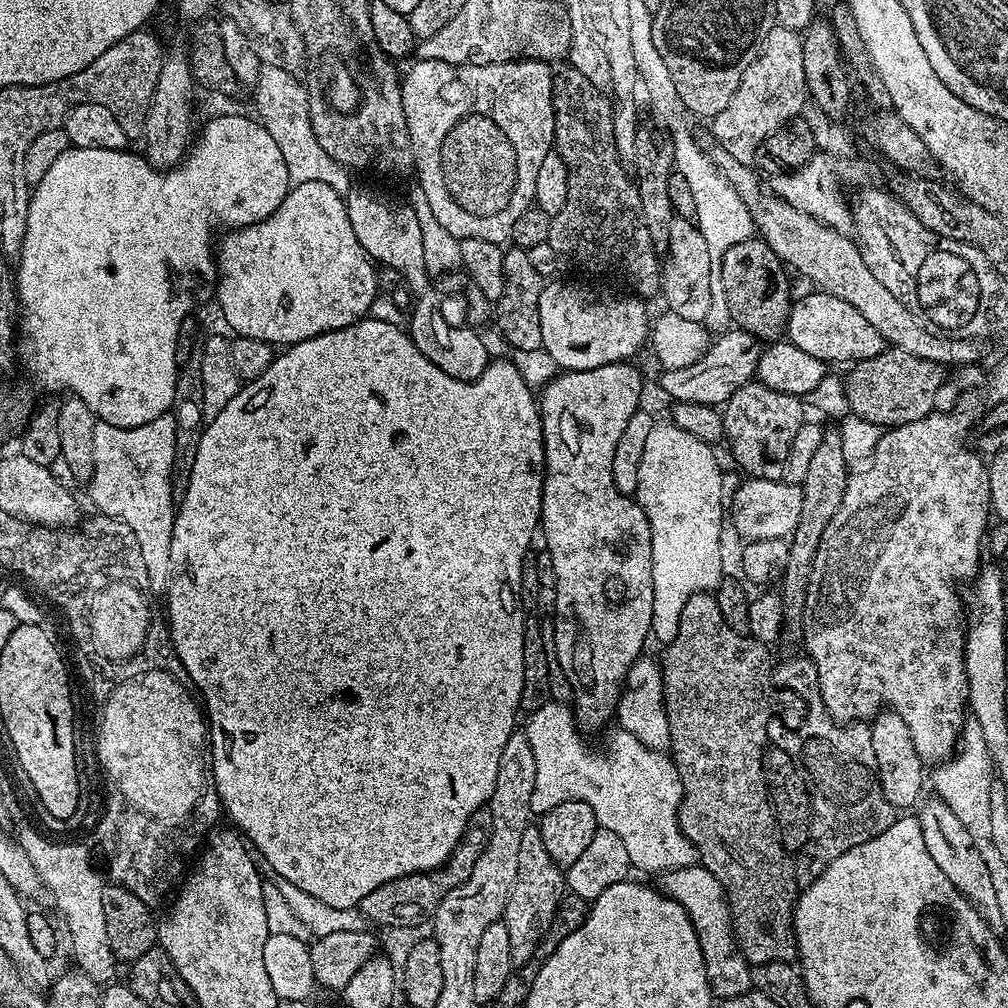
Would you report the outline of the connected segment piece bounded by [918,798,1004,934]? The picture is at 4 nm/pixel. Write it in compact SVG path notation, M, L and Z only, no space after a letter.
M927 800L919 805L918 819L930 858L934 858L938 870L942 870L946 878L950 878L952 885L972 903L974 910L978 910L978 914L992 927L993 932L1003 933L1004 908L1000 905L1000 892L996 889L996 880L988 869L989 861L984 860L982 854L978 854L978 849L970 842L969 832L962 827L957 815L944 800Z

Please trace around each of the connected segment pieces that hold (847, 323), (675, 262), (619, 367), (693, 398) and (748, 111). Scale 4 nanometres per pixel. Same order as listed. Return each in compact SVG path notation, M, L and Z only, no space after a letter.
M819 290L812 291L792 303L786 329L787 339L802 351L827 364L853 364L877 357L885 351L886 342L856 307L840 298Z
M674 218L668 231L666 259L660 274L660 292L668 305L667 311L678 314L690 322L704 324L714 297L710 292L710 251L706 240L693 221Z
M621 362L618 364L603 364L581 372L561 371L544 385L538 396L540 421L544 427L544 485L542 486L542 510L540 511L540 528L544 532L544 544L552 555L552 576L556 579L556 633L550 640L556 643L554 660L562 671L568 675L568 684L572 687L571 707L577 725L585 733L596 732L607 720L613 719L616 711L616 701L620 698L620 689L635 660L641 659L644 643L650 640L652 630L652 615L654 614L654 574L652 573L652 531L650 522L635 498L623 496L614 486L614 449L618 447L618 438L622 438L622 430L626 430L626 422L641 407L640 391L644 388L644 380L635 368L635 363Z
M730 328L709 345L703 356L684 368L664 370L660 384L671 397L670 400L680 403L722 406L727 403L735 390L751 383L756 376L757 364L762 351L761 341L748 331Z
M779 26L772 28L770 34L760 43L760 52L750 66L746 66L746 74L742 74L742 82L738 82L738 90L734 90L734 98L726 105L722 114L711 117L712 136L717 140L719 151L730 154L743 164L752 164L756 160L756 147L774 130L781 128L786 122L797 119L809 103L808 83L806 82L806 69L802 66L802 35L789 28Z

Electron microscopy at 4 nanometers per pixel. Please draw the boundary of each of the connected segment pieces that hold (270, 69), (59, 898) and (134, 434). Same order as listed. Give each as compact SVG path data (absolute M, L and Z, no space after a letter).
M269 64L260 69L258 90L260 90L260 113L258 119L264 129L274 138L278 150L282 150L282 158L286 161L288 179L292 184L302 182L326 182L330 190L341 194L347 193L349 169L342 167L322 146L318 146L318 138L314 138L314 126L310 126L309 103L307 90L295 75Z
M28 824L21 826L18 839L30 862L34 862L34 870L38 870L43 887L52 894L52 900L68 927L68 940L72 943L72 956L76 959L75 967L95 984L104 986L115 981L118 961L110 950L110 938L106 938L106 917L102 911L102 890L106 884L94 860L92 865L82 845L55 844Z
M171 414L154 418L154 422L146 422L146 426L137 428L119 428L103 422L97 423L94 430L94 446L96 447L96 472L87 485L92 500L96 503L95 511L102 516L118 518L138 534L138 546L142 546L142 562L146 562L148 587L153 593L167 593L172 581L170 566L170 538L174 534L176 508L172 498L172 467L174 466L174 438L176 423Z

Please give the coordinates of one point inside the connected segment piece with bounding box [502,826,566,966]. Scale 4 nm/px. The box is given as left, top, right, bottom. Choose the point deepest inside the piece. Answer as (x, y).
(539, 885)

